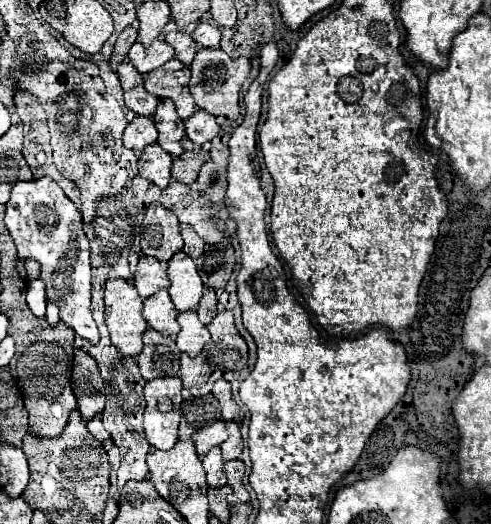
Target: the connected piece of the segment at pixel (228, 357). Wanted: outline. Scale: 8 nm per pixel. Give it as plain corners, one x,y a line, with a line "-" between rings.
232,311
218,313
208,325
210,341
204,347
206,359
214,369
238,369
248,361
248,347
234,327

